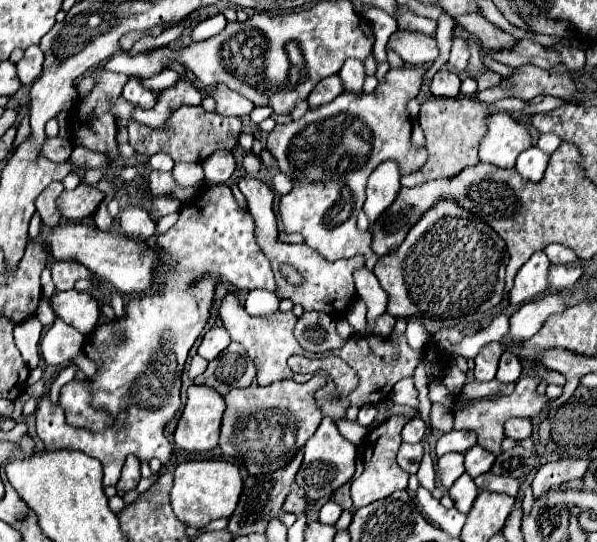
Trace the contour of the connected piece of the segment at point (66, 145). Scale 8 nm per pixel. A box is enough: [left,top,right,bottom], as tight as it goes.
[41,138,73,162]

